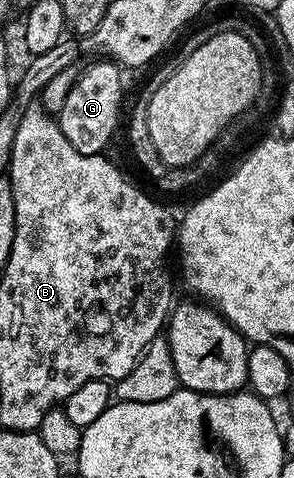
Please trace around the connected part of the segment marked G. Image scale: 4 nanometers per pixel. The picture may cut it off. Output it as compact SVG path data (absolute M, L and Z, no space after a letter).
M102 61L92 67L80 70L75 83L65 97L65 105L57 113L61 133L73 149L86 155L97 155L106 152L115 130L119 127L119 110L123 107L123 75L120 64L115 61Z

